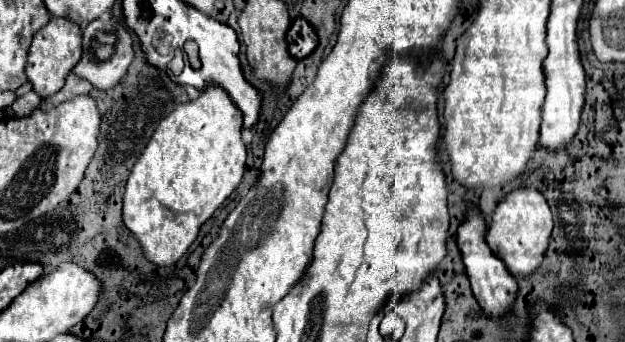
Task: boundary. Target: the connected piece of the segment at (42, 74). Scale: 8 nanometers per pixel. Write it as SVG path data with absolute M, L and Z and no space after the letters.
M53 17L43 29L39 29L33 37L29 57L27 57L27 77L33 83L33 89L41 97L49 97L57 93L65 85L65 77L71 73L71 69L79 63L83 53L83 29L81 25L75 25L75 21L69 21L65 17Z

